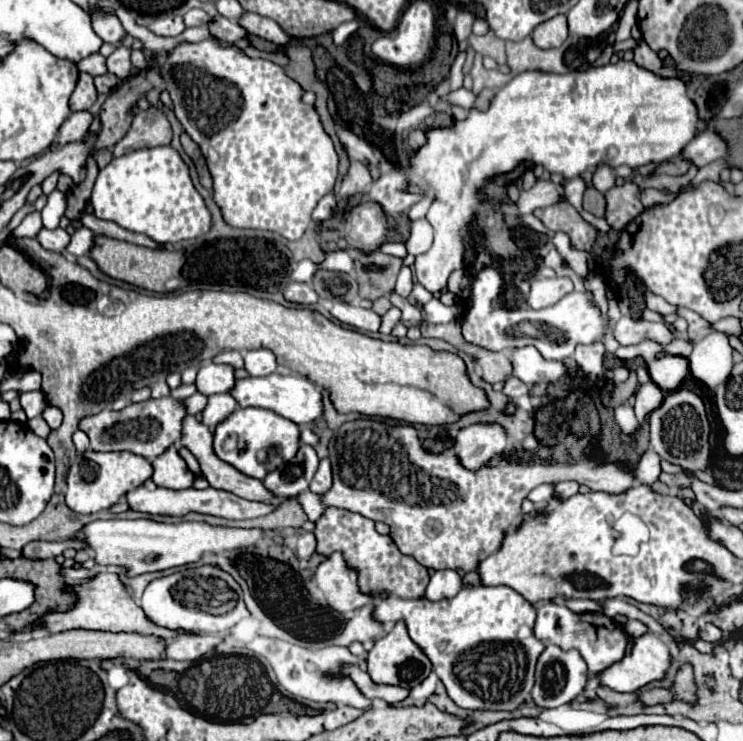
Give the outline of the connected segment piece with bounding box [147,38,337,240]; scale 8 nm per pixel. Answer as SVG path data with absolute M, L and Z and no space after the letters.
M207 38L203 42L191 44L191 42L181 42L177 44L173 50L169 52L161 52L157 54L153 60L147 60L147 68L157 68L161 78L165 80L167 92L171 94L171 102L173 102L173 112L177 116L177 120L181 122L183 130L191 136L191 140L201 148L201 154L205 156L207 168L211 172L213 178L213 200L217 202L223 220L233 226L233 228L257 228L257 230L271 230L281 234L287 240L297 240L303 236L303 232L309 228L311 224L311 212L317 206L317 202L329 194L335 186L337 180L337 152L333 146L333 140L329 138L329 134L323 130L323 124L319 120L319 114L315 110L313 104L305 104L303 98L303 88L299 82L295 82L293 78L289 78L285 74L285 70L277 64L273 64L271 60L265 58L249 58L247 54L243 54L241 48L237 46L221 46L215 38Z

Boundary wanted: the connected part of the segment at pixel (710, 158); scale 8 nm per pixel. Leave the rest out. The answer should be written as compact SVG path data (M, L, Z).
M705 130L699 132L679 154L683 160L689 160L691 164L695 164L697 168L711 164L719 158L727 156L727 144L723 142L723 138L719 134L715 134L713 130Z

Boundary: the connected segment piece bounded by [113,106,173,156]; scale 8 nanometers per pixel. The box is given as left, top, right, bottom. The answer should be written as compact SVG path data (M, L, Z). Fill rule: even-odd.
M151 106L149 110L139 110L133 118L131 130L119 140L113 148L113 156L123 156L129 150L141 148L155 148L155 146L169 146L171 144L171 126L169 120L161 110Z

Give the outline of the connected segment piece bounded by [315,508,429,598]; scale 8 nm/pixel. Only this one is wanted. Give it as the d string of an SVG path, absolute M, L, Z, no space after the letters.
M327 508L315 522L315 536L321 554L331 554L335 550L343 554L347 566L357 572L357 584L363 594L389 592L399 598L421 598L425 594L429 584L427 568L421 566L415 558L401 554L391 536L381 536L375 530L373 520L355 512L345 512L341 508Z

